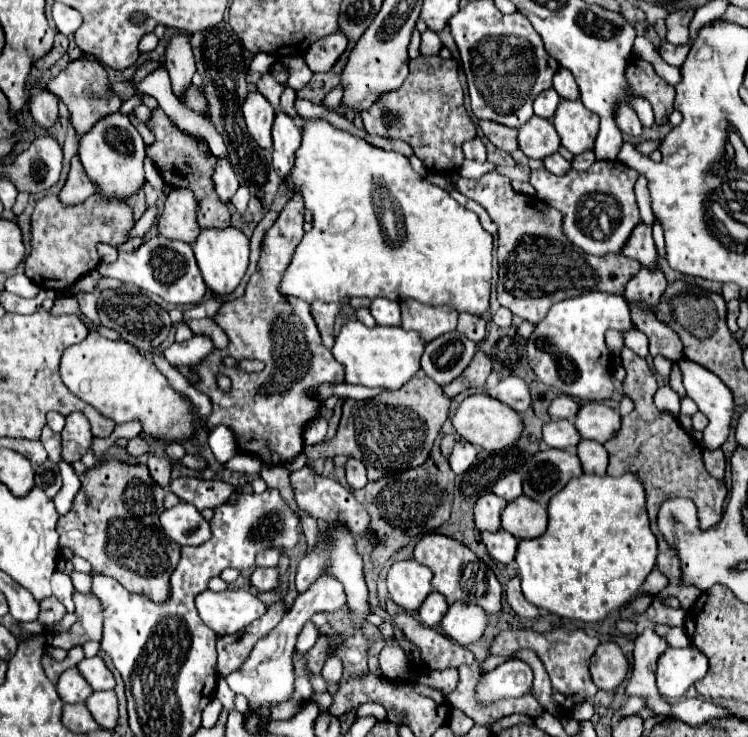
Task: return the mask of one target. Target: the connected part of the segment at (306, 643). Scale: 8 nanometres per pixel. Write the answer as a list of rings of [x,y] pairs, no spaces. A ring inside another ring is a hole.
[[[306,622],[304,628],[300,630],[300,636],[298,636],[298,644],[296,644],[296,648],[298,648],[300,652],[308,652],[308,650],[314,646],[316,636],[318,636],[318,628],[314,626],[314,622]]]

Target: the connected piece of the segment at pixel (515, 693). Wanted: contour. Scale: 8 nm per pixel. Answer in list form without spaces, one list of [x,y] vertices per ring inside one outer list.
[[[508,660],[504,664],[500,664],[498,668],[494,668],[492,672],[482,674],[482,678],[478,680],[478,686],[476,686],[476,700],[480,706],[488,706],[488,704],[494,704],[494,702],[504,700],[504,698],[520,698],[528,692],[532,692],[532,670],[530,670],[530,666],[522,660]]]

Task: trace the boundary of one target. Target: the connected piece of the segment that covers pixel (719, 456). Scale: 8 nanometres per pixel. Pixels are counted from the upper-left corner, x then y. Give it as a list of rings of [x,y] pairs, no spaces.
[[[704,450],[704,464],[706,464],[706,470],[718,478],[718,480],[724,480],[724,468],[726,468],[726,458],[722,450]]]

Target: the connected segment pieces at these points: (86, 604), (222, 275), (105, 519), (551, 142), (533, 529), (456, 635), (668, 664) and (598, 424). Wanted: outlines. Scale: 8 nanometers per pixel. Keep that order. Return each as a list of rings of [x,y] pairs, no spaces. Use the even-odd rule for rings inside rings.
[[[74,592],[76,614],[80,620],[66,632],[58,632],[52,636],[52,646],[70,650],[72,646],[82,646],[88,640],[100,642],[102,638],[102,608],[100,602],[92,594]]]
[[[228,226],[224,230],[206,228],[200,232],[200,236],[192,244],[192,248],[194,248],[194,256],[196,256],[196,262],[204,276],[206,286],[214,294],[232,294],[236,290],[236,286],[242,282],[246,268],[248,268],[250,250],[248,250],[248,238],[244,236],[244,232],[240,232],[234,226]]]
[[[110,460],[94,466],[92,470],[86,470],[82,462],[72,462],[72,468],[80,478],[82,488],[76,494],[70,512],[58,520],[56,530],[60,534],[60,548],[72,548],[74,554],[88,560],[98,574],[116,578],[128,592],[148,596],[148,600],[164,604],[170,592],[170,576],[180,560],[180,546],[164,534],[158,522],[158,516],[164,510],[164,490],[150,478],[144,464],[130,466]]]
[[[532,116],[528,124],[520,126],[518,130],[518,144],[520,150],[528,158],[546,158],[560,148],[560,136],[550,120]]]
[[[526,496],[508,502],[502,512],[502,528],[518,540],[540,536],[546,530],[546,524],[546,508],[534,500],[528,500]]]
[[[454,602],[448,608],[448,612],[440,624],[442,624],[446,636],[450,636],[458,644],[466,646],[466,644],[482,638],[486,624],[488,624],[488,614],[480,606],[466,604],[466,602]]]
[[[694,646],[668,648],[656,670],[656,686],[662,698],[682,698],[686,690],[708,672],[708,658]]]
[[[590,402],[580,408],[578,418],[576,418],[576,428],[582,438],[604,444],[620,430],[620,420],[622,418],[614,408],[606,404]]]

